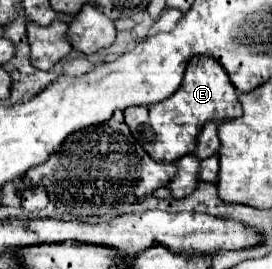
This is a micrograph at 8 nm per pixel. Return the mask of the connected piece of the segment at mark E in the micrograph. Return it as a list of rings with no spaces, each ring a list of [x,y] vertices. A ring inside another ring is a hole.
[[[195,56],[195,58],[189,60],[183,82],[173,96],[169,96],[163,102],[151,104],[151,106],[131,106],[131,108],[127,108],[125,110],[125,124],[133,132],[133,138],[145,148],[145,152],[149,152],[149,156],[153,160],[163,162],[163,164],[173,164],[179,158],[183,158],[183,156],[187,156],[195,150],[197,136],[207,122],[223,122],[223,120],[231,120],[231,118],[239,118],[239,116],[241,116],[241,104],[237,100],[237,90],[233,88],[233,84],[231,84],[227,72],[223,70],[223,66],[219,66],[209,56]]]

